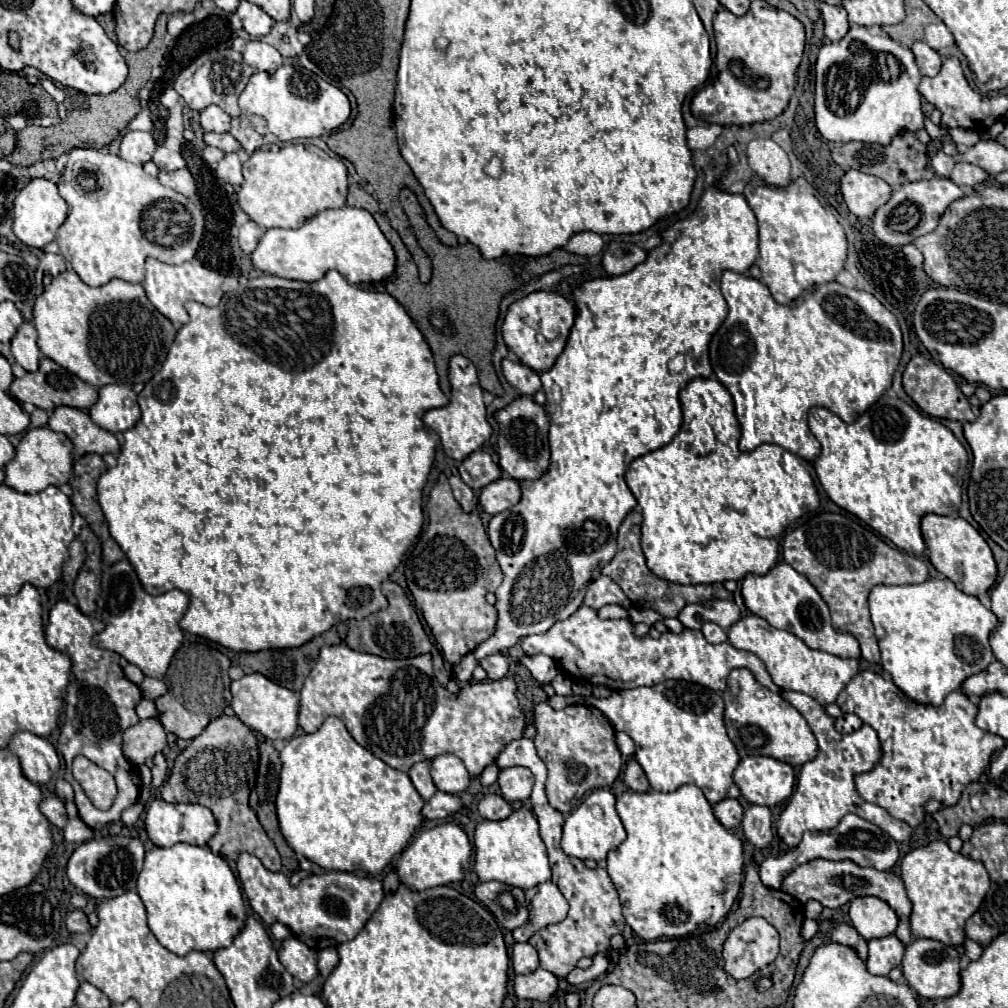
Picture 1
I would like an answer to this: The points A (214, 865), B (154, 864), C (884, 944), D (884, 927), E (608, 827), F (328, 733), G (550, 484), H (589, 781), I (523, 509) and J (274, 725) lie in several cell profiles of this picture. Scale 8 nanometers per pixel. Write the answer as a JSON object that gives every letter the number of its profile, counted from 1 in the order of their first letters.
{"A":1,"B":1,"C":2,"D":3,"E":4,"F":5,"G":6,"H":7,"I":6,"J":8}

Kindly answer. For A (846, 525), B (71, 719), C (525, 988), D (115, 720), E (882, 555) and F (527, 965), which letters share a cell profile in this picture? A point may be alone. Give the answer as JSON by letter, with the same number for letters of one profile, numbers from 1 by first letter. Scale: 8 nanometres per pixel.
{"A":1,"B":2,"C":3,"D":2,"E":1,"F":4}

